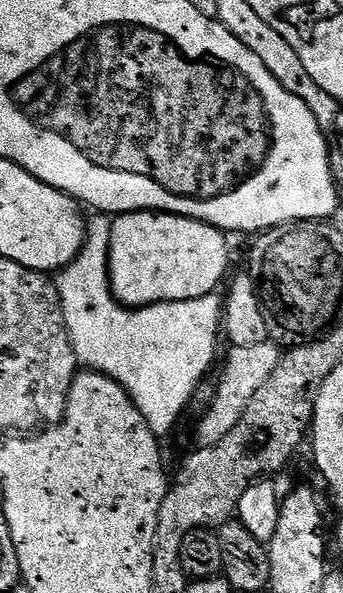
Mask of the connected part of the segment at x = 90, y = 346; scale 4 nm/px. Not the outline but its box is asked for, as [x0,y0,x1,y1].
[55,214,223,438]

